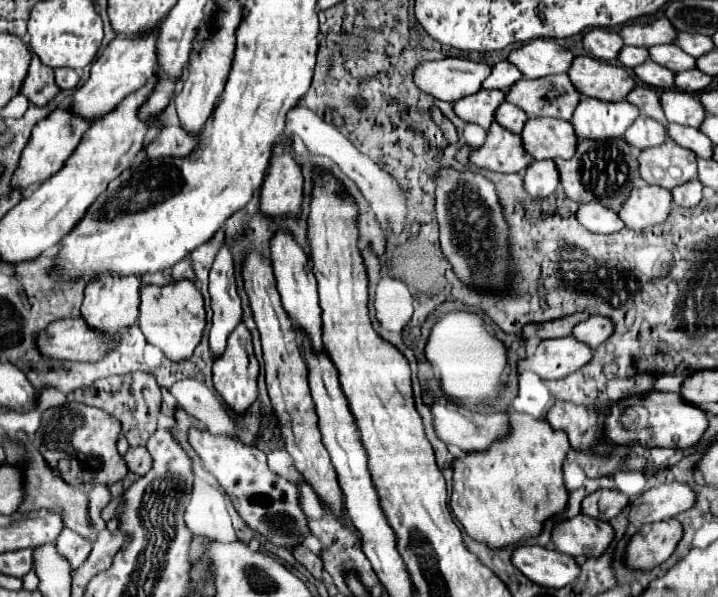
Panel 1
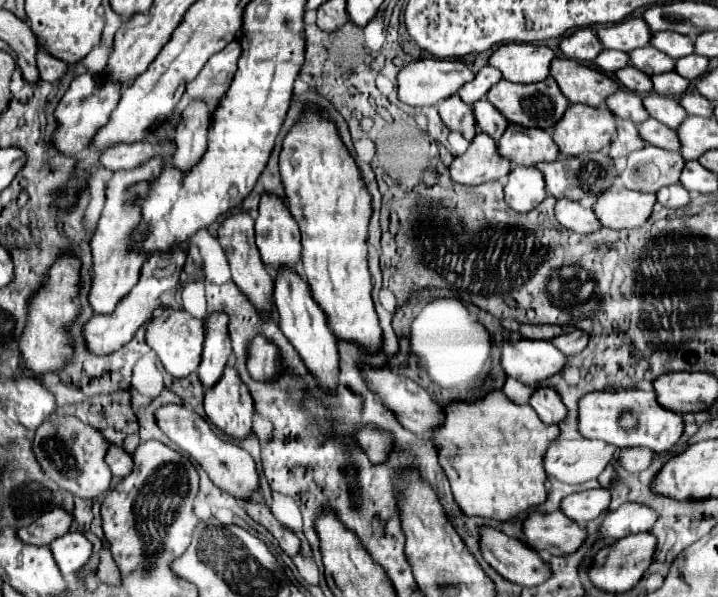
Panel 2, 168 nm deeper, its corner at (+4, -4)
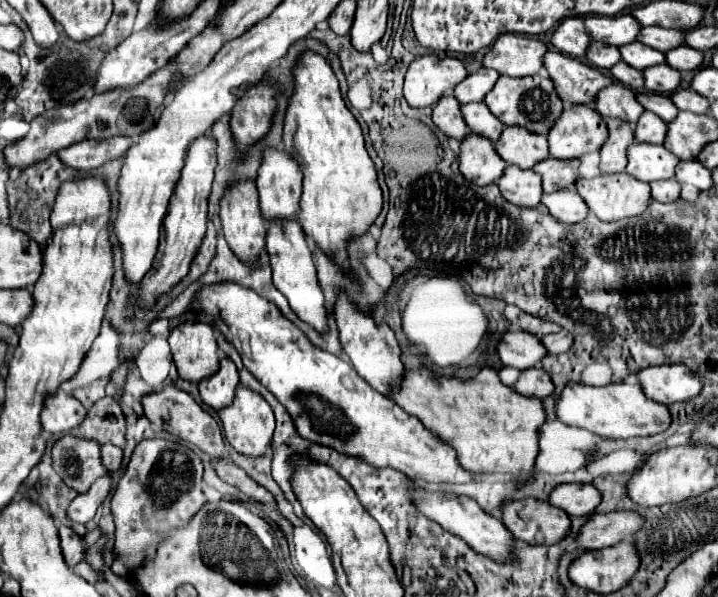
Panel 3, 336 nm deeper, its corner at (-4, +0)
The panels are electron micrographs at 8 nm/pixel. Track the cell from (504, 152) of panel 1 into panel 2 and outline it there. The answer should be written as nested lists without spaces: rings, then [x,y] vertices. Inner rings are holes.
[[[478,133],[472,139],[468,151],[454,157],[450,175],[456,183],[476,187],[486,181],[506,179],[510,169],[510,163],[500,157],[496,141],[486,133]]]

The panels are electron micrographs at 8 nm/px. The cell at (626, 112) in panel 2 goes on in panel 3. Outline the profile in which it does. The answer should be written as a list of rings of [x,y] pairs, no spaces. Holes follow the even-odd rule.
[[[612,83],[600,91],[596,97],[596,109],[602,117],[622,117],[622,121],[630,121],[630,125],[636,125],[638,117],[644,113],[642,105],[638,105],[636,93],[622,83]]]

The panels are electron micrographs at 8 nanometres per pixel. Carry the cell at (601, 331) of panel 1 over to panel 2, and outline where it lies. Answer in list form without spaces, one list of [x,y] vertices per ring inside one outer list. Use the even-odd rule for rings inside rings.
[[[574,329],[574,331],[570,331],[570,333],[562,333],[562,335],[554,337],[552,343],[554,343],[556,349],[560,349],[566,357],[572,357],[572,355],[578,355],[578,353],[586,347],[588,335],[586,335],[584,331]]]

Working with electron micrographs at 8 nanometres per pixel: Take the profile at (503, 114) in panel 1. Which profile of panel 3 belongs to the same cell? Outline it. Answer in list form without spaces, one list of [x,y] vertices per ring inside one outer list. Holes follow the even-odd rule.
[[[484,101],[462,105],[462,115],[474,133],[484,135],[492,141],[498,141],[498,137],[502,135],[504,123],[498,121],[498,117],[484,105]]]

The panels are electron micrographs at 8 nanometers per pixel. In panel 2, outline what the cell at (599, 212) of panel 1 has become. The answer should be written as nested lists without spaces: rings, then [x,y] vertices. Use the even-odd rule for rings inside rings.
[[[560,199],[554,205],[556,211],[556,219],[560,225],[564,225],[570,231],[576,231],[580,235],[588,235],[600,229],[600,223],[594,215],[592,209],[582,207],[576,201],[568,201],[568,199]]]

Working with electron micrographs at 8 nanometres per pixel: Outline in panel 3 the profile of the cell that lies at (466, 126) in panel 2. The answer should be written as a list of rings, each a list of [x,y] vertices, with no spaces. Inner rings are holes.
[[[444,95],[442,101],[438,101],[438,105],[434,105],[432,119],[440,131],[444,131],[446,135],[450,135],[454,139],[464,139],[472,133],[470,127],[464,123],[464,117],[460,113],[460,103],[454,95]]]

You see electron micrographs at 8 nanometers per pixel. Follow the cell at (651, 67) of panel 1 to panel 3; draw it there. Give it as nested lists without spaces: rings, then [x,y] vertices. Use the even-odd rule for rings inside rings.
[[[624,61],[616,63],[616,65],[610,69],[610,73],[612,73],[612,77],[614,77],[616,81],[620,81],[622,85],[626,85],[626,87],[630,87],[630,89],[636,89],[636,91],[638,91],[638,89],[644,87],[642,71],[626,65]]]

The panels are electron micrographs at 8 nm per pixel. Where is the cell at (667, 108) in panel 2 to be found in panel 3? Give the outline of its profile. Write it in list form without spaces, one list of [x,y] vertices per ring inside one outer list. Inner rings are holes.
[[[642,91],[638,93],[638,101],[646,111],[656,113],[658,117],[662,117],[666,123],[674,121],[678,115],[678,107],[672,103],[670,95],[664,93],[650,93],[650,91]]]

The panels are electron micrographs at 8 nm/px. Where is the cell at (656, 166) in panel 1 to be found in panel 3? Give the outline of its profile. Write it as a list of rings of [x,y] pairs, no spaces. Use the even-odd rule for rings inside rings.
[[[634,143],[628,153],[626,173],[644,183],[664,181],[674,177],[674,169],[678,163],[680,159],[674,157],[674,153],[670,153],[664,145]]]

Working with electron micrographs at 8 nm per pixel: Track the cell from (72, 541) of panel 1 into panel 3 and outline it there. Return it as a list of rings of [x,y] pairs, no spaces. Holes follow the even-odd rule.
[[[60,527],[60,541],[62,541],[62,553],[64,553],[64,559],[68,563],[68,567],[76,567],[80,561],[84,561],[86,557],[86,541],[84,537],[80,537],[78,533],[74,533],[70,527]]]

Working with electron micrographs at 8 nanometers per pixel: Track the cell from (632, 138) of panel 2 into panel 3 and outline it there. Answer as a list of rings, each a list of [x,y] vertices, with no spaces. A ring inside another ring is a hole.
[[[606,119],[610,137],[606,145],[600,149],[602,161],[600,161],[600,171],[602,173],[622,173],[622,169],[628,163],[628,147],[636,141],[634,139],[634,129],[622,121],[622,119]]]

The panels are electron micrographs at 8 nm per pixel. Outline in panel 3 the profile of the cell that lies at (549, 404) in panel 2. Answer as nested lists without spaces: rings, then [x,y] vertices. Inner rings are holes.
[[[534,367],[534,369],[526,369],[522,371],[516,387],[514,387],[520,395],[526,397],[550,397],[554,395],[554,383],[550,379],[550,375],[542,369],[542,367]]]

